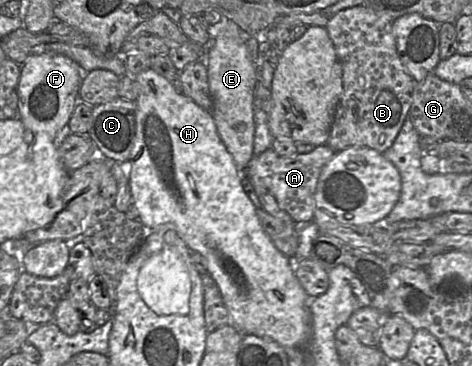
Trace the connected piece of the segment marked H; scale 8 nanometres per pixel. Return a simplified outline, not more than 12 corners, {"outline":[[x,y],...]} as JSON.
{"outline":[[138,73],[128,159],[244,335],[303,348],[311,298],[211,111]]}

